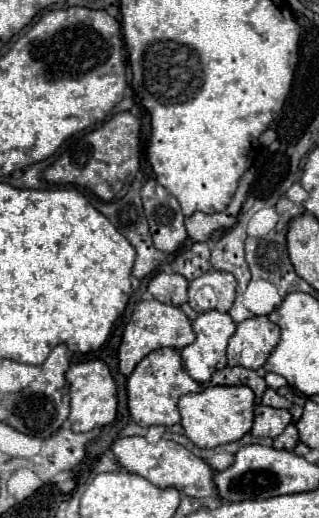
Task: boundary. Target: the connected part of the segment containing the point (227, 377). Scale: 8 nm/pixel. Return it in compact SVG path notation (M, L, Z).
M226 366L222 370L218 370L212 380L210 380L212 386L216 384L228 384L228 386L238 386L238 384L244 384L244 386L250 386L256 394L256 402L260 402L262 394L264 394L264 388L266 388L266 382L262 376L258 376L254 370L250 368L244 368L244 366Z

